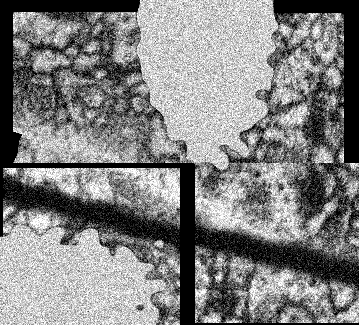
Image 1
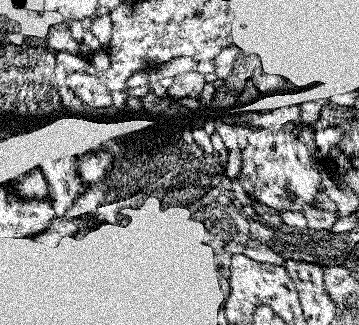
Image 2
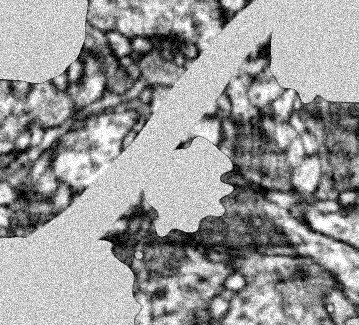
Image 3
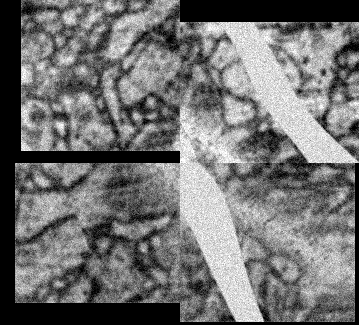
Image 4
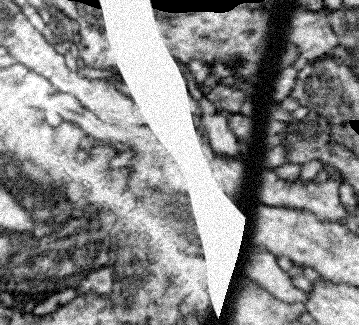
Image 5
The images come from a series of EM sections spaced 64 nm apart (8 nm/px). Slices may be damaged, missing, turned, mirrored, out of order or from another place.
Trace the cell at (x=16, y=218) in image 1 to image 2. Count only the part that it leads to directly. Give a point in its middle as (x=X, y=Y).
(x=11, y=217)

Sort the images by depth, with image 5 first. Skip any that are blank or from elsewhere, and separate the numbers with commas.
5, 4, 3, 2, 1

